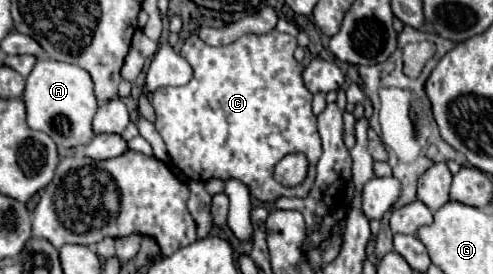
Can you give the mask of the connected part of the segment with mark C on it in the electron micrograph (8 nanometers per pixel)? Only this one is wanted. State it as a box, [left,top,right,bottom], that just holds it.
[151,30,321,202]

